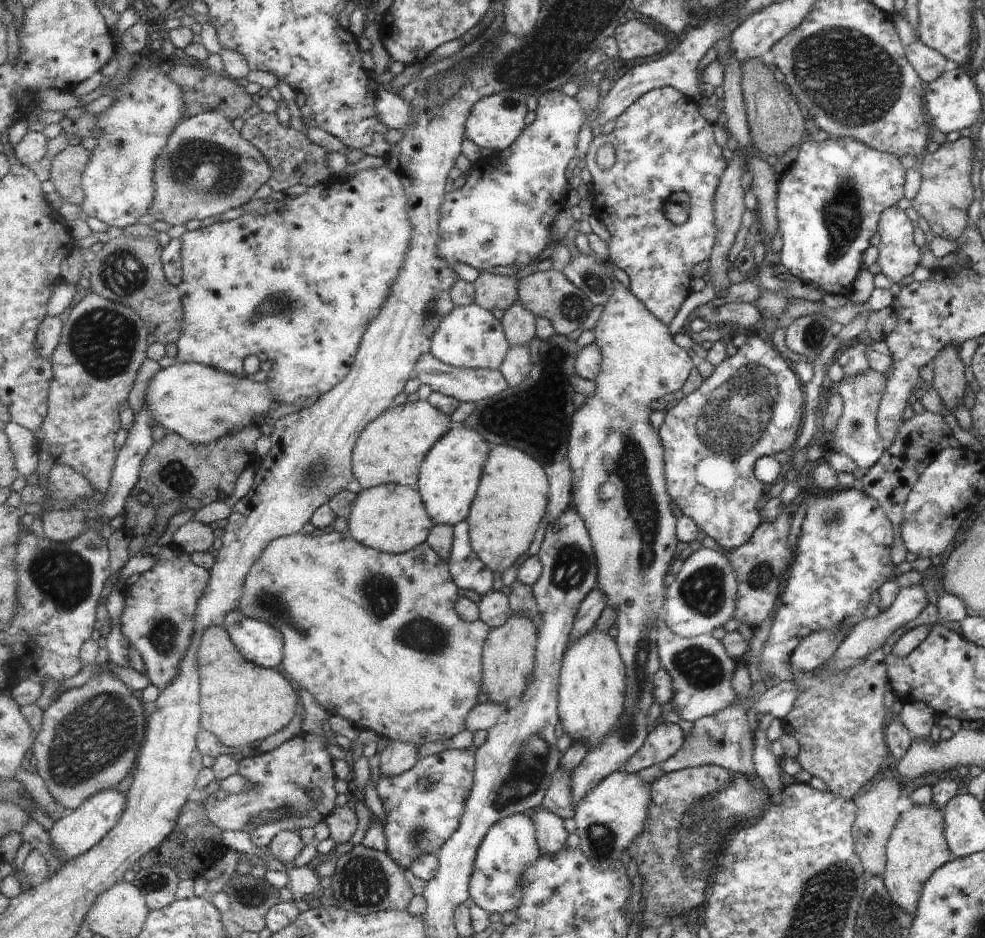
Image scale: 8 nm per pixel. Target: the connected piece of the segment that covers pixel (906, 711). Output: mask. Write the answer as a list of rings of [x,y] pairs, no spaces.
[[[903,702],[897,718],[907,728],[911,739],[929,737],[929,730],[937,715],[934,710],[922,702]]]

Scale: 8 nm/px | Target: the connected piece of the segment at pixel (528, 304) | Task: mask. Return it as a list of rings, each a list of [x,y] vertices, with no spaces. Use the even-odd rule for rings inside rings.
[[[554,269],[536,271],[521,278],[518,282],[518,302],[536,317],[547,318],[554,330],[565,336],[571,336],[577,328],[581,329],[594,307],[591,299],[565,273]]]

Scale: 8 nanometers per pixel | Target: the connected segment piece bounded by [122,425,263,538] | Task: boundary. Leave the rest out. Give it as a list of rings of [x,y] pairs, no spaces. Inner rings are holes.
[[[250,425],[242,431],[234,431],[217,443],[208,445],[193,444],[184,436],[173,431],[167,432],[160,441],[147,453],[140,471],[137,486],[126,500],[126,510],[123,513],[123,531],[127,537],[151,535],[158,524],[158,515],[163,505],[180,503],[183,510],[198,510],[206,502],[223,500],[235,492],[239,476],[249,466],[260,461],[257,456],[257,440],[263,432],[257,425]]]

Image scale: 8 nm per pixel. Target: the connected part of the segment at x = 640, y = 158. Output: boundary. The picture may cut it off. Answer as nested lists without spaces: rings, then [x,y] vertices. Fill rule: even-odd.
[[[673,87],[653,89],[617,118],[615,128],[610,133],[601,133],[592,139],[585,161],[592,174],[592,213],[610,233],[608,246],[611,262],[628,275],[630,291],[647,305],[657,320],[669,326],[681,304],[692,293],[691,268],[709,259],[709,252],[714,246],[713,192],[716,192],[724,174],[725,162],[711,136],[711,126],[699,116],[697,106],[686,93]],[[607,143],[615,150],[615,164],[607,170],[601,170],[595,156],[599,146]],[[681,190],[690,197],[691,214],[683,226],[677,226],[667,220],[663,208],[665,202],[671,200],[671,194]]]

